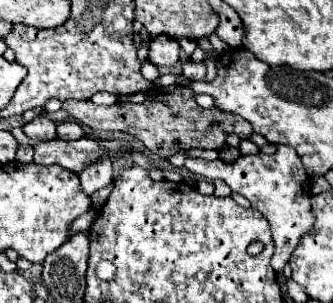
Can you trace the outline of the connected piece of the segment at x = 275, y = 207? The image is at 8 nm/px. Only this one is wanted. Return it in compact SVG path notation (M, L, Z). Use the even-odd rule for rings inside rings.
M277 145L277 151L273 155L265 155L265 153L241 155L235 163L225 163L221 159L209 161L203 157L187 157L185 167L197 175L203 175L209 181L223 179L233 193L239 193L251 201L251 207L257 209L269 221L269 227L271 227L271 235L275 243L271 265L277 273L283 271L283 265L289 261L301 235L307 233L313 225L313 215L309 205L311 179L305 173L305 167L301 165L301 159L297 157L297 153L293 153L289 145Z

